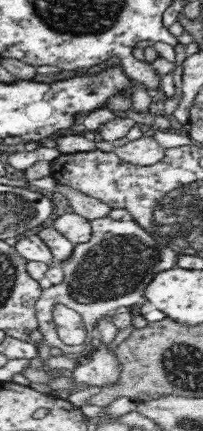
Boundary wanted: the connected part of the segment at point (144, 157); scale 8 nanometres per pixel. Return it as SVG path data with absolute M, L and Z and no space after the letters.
M145 132L138 139L128 140L123 146L115 146L112 151L126 163L151 166L163 159L165 150L154 136Z

